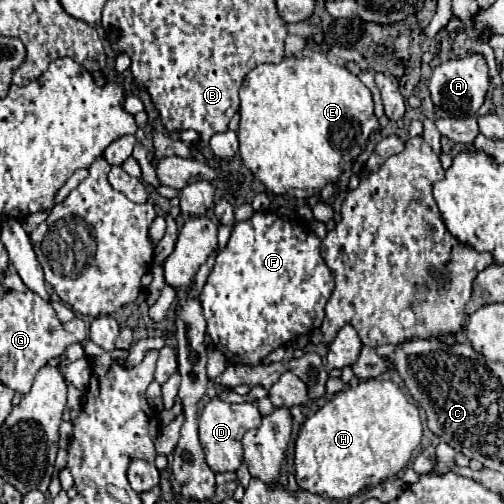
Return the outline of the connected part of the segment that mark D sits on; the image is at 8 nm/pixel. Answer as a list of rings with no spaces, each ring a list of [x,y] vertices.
[[[218,396],[212,398],[200,414],[200,444],[206,454],[206,462],[214,472],[234,472],[242,464],[242,436],[244,432],[258,428],[262,414],[256,404],[228,404]]]

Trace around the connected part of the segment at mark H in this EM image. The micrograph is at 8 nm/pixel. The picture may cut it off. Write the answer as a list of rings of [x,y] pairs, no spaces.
[[[360,380],[314,412],[296,438],[296,482],[312,494],[344,500],[400,474],[422,440],[418,406],[392,380]]]

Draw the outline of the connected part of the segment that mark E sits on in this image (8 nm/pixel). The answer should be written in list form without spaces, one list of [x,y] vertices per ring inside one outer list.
[[[312,46],[302,50],[302,58],[286,56],[278,64],[256,66],[248,72],[240,88],[240,156],[266,190],[276,196],[310,198],[328,182],[336,182],[338,176],[350,168],[350,162],[360,156],[376,128],[378,118],[374,116],[372,92],[346,66],[332,64],[324,52]]]

